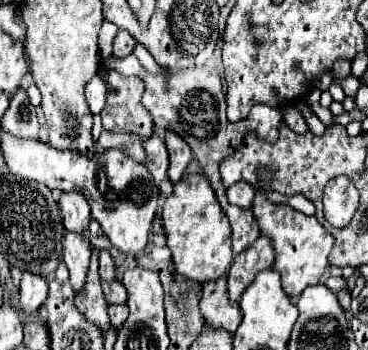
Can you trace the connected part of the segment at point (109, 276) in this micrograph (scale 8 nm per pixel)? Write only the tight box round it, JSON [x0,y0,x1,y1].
[99,251,115,281]

